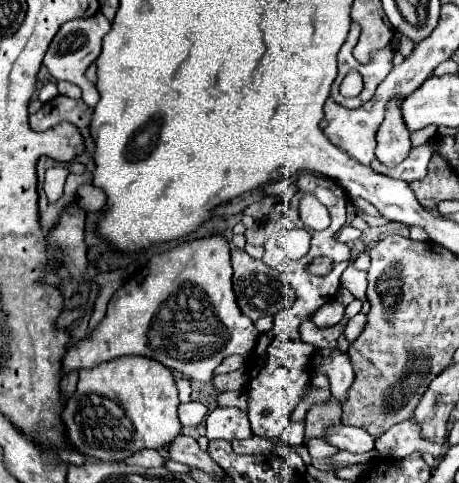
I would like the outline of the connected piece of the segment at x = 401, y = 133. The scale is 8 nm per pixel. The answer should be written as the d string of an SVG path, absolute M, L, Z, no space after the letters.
M403 97L391 99L391 103L387 103L385 121L381 123L381 127L377 131L375 157L387 167L399 165L403 159L407 159L409 149L411 149L409 131L401 117L401 107L399 107L401 101L403 101Z

